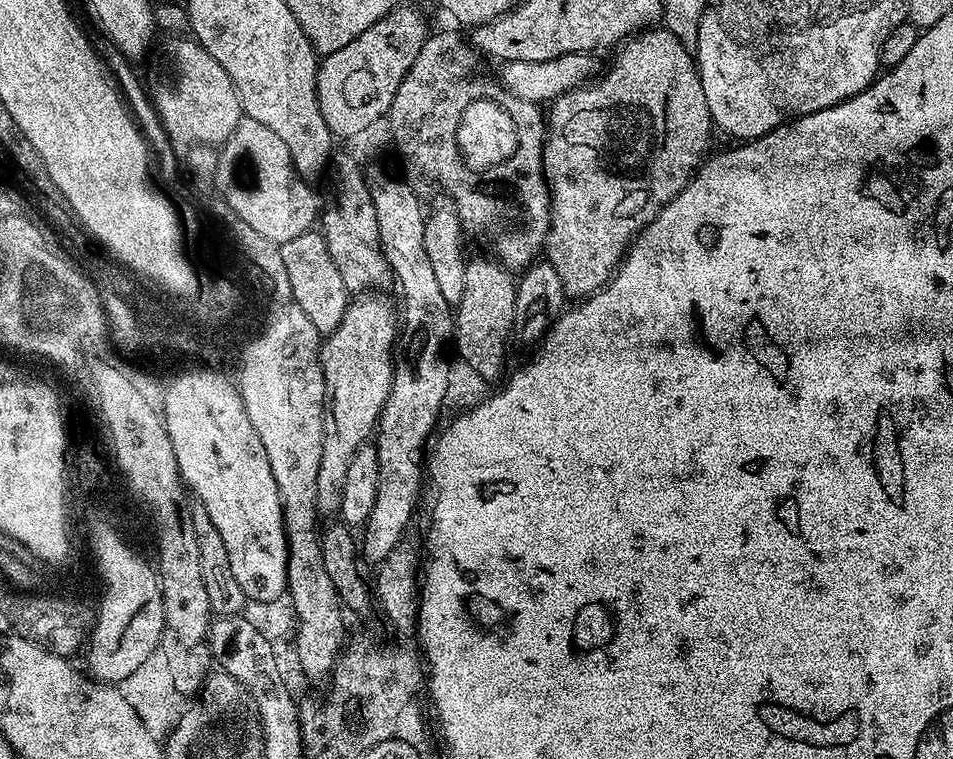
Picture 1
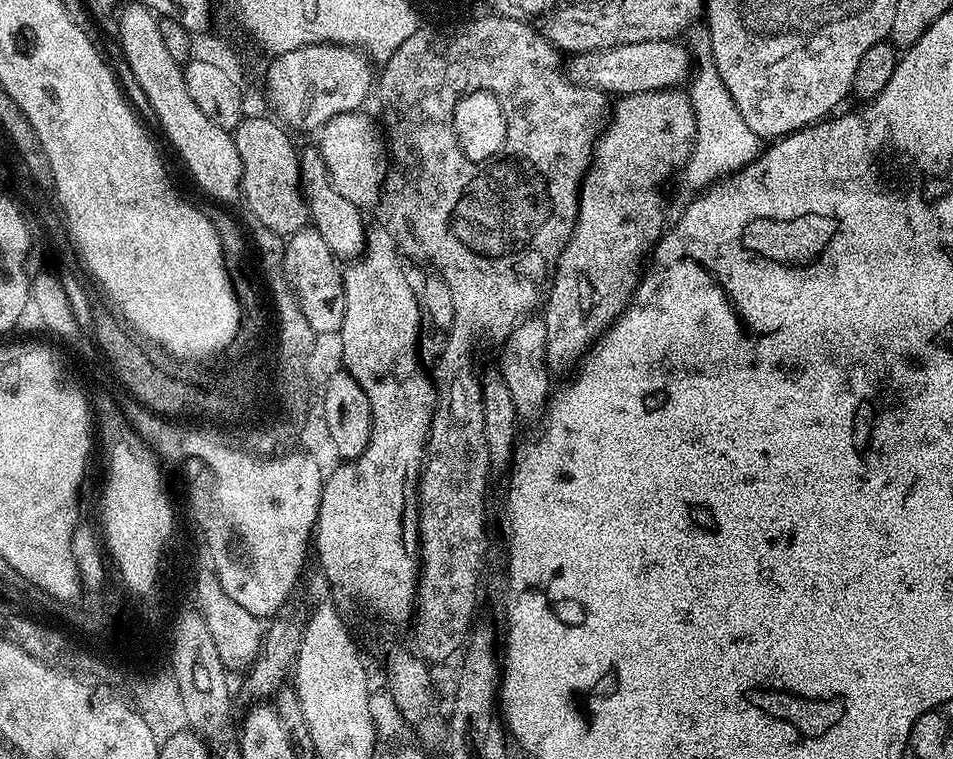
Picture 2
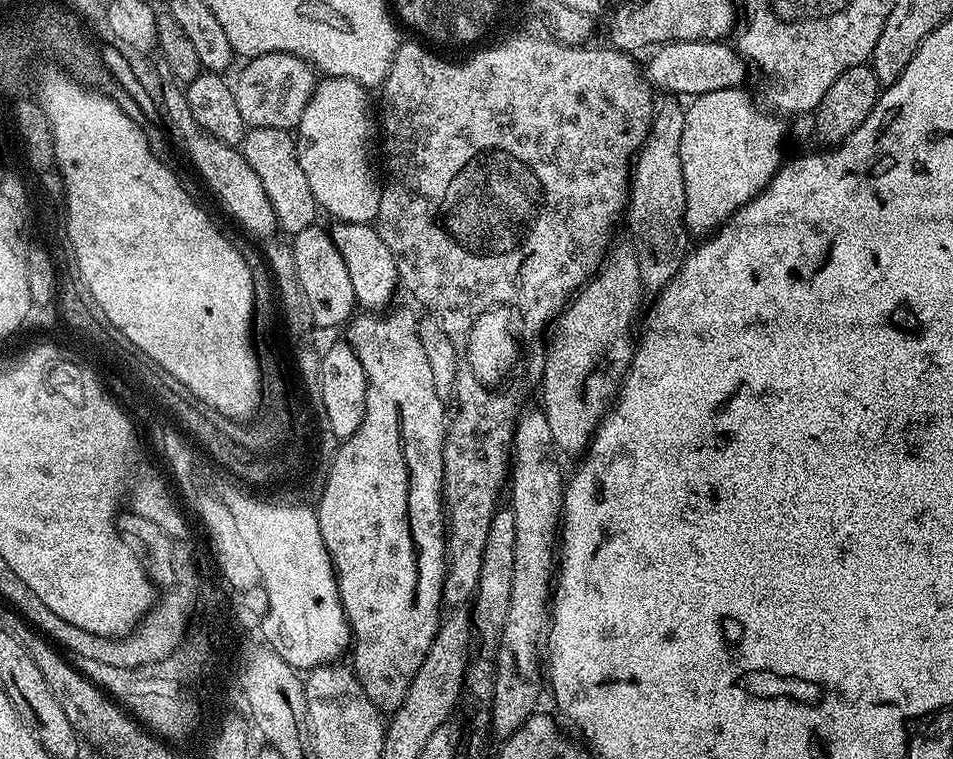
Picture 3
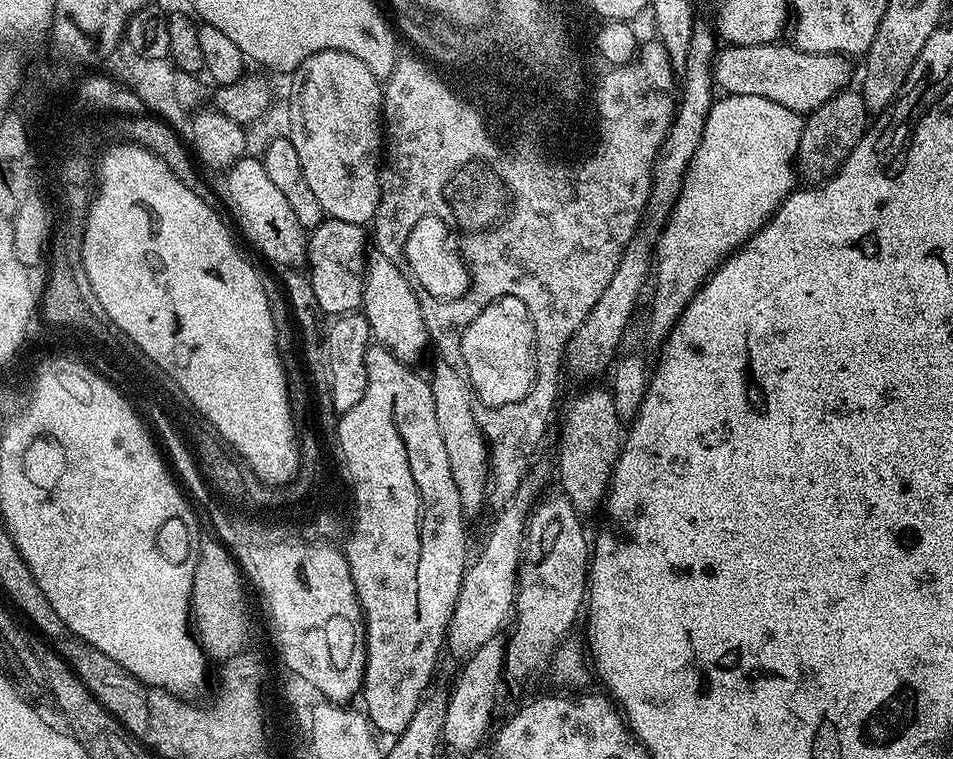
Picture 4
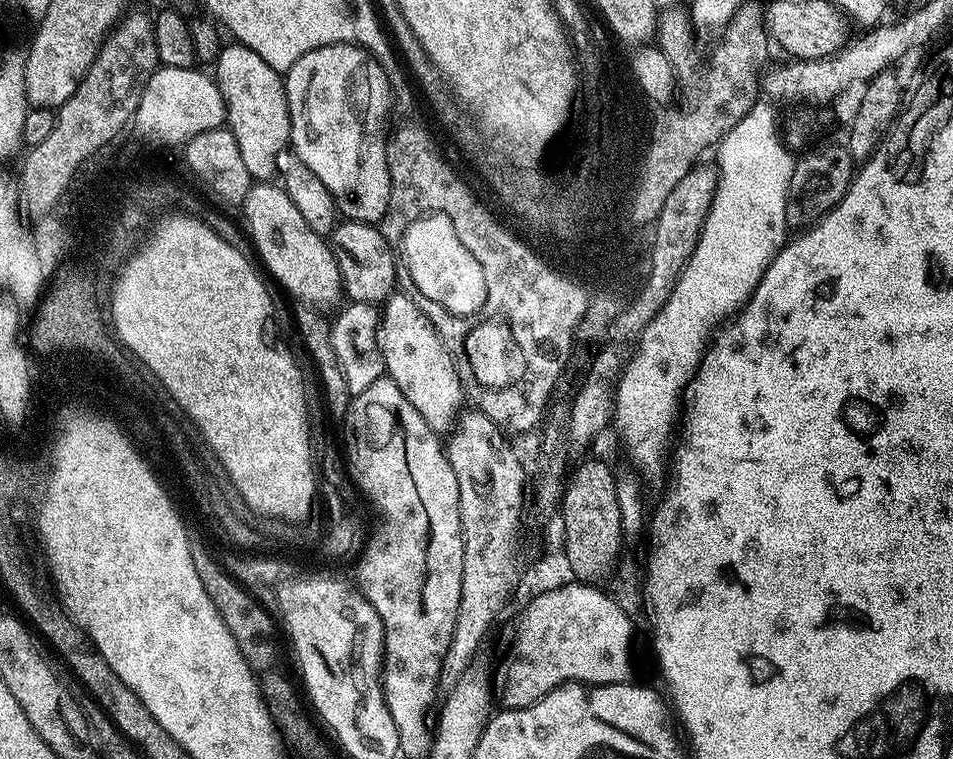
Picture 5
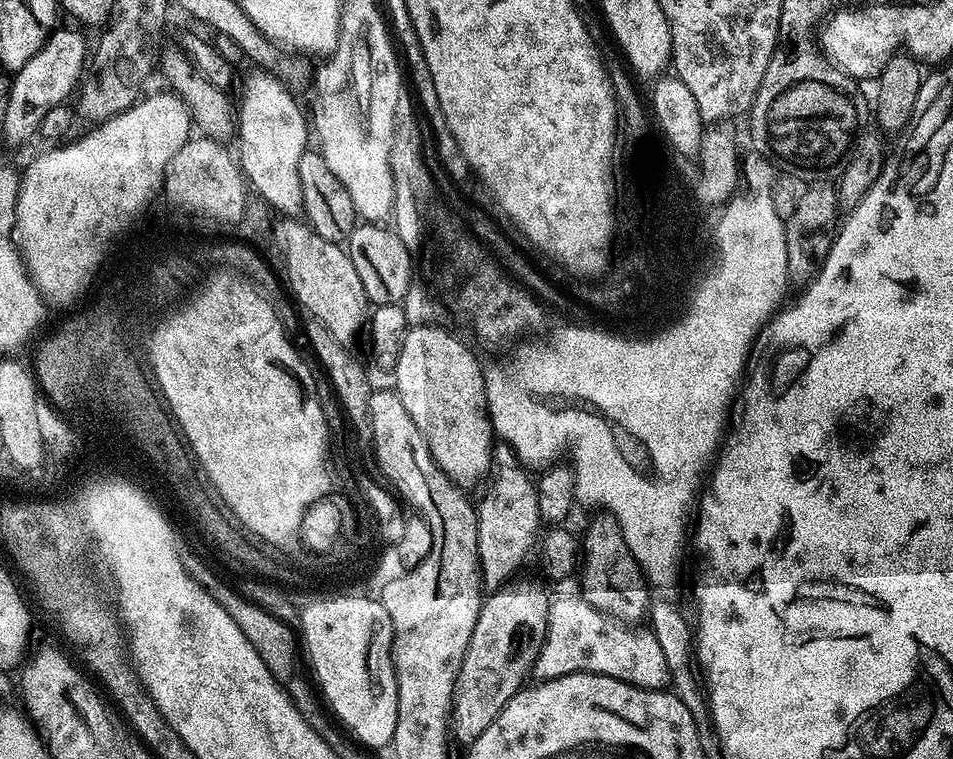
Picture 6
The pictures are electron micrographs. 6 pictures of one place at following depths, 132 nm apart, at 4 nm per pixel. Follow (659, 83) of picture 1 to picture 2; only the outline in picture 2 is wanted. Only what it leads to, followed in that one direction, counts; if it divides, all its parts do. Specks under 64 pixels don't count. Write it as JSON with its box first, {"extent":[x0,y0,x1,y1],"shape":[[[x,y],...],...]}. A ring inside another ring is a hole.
{"extent":[542,88,696,369],"shape":[[[663,88],[657,92],[635,92],[615,101],[607,129],[592,149],[592,165],[588,167],[584,183],[580,185],[580,209],[576,228],[556,262],[554,275],[550,280],[550,291],[543,305],[545,308],[542,308],[546,322],[544,355],[549,369],[568,368],[572,363],[573,367],[612,327],[613,322],[632,301],[646,257],[660,239],[665,227],[664,200],[660,197],[660,187],[671,174],[672,168],[683,169],[687,165],[695,140],[696,119],[692,98],[687,91]]]}

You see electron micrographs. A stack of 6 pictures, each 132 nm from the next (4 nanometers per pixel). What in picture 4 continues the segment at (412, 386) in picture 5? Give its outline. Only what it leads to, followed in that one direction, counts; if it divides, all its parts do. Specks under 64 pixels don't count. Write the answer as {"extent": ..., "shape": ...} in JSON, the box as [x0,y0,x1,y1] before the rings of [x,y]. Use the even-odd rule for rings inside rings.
{"extent":[362,254,430,365],"shape":[[[379,254],[367,257],[364,270],[362,315],[368,320],[371,328],[371,339],[377,345],[390,349],[404,363],[415,365],[416,359],[423,354],[424,347],[426,349],[429,347],[430,341],[426,322],[422,318],[420,296],[413,281],[406,275],[403,267],[399,268],[400,266],[397,261]]]}

